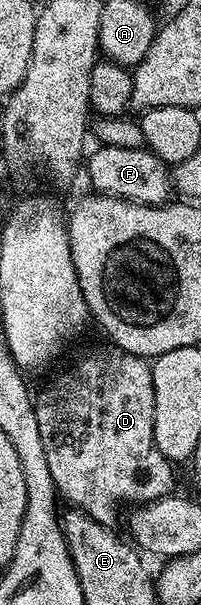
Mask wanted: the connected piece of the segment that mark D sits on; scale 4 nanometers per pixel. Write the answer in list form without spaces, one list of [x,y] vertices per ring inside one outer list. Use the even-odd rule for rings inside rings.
[[[108,345],[105,351],[92,351],[89,355],[82,356],[73,367],[58,372],[41,389],[40,395],[38,391],[34,402],[36,404],[36,416],[38,417],[38,430],[42,437],[42,449],[46,449],[46,465],[50,465],[50,477],[54,477],[54,485],[59,498],[63,502],[65,499],[66,502],[70,503],[68,505],[71,505],[75,510],[83,511],[96,522],[112,525],[116,519],[116,506],[119,503],[130,503],[129,505],[147,504],[173,494],[173,464],[160,452],[154,441],[154,377],[152,376],[152,363],[145,356],[131,355],[115,345]]]

